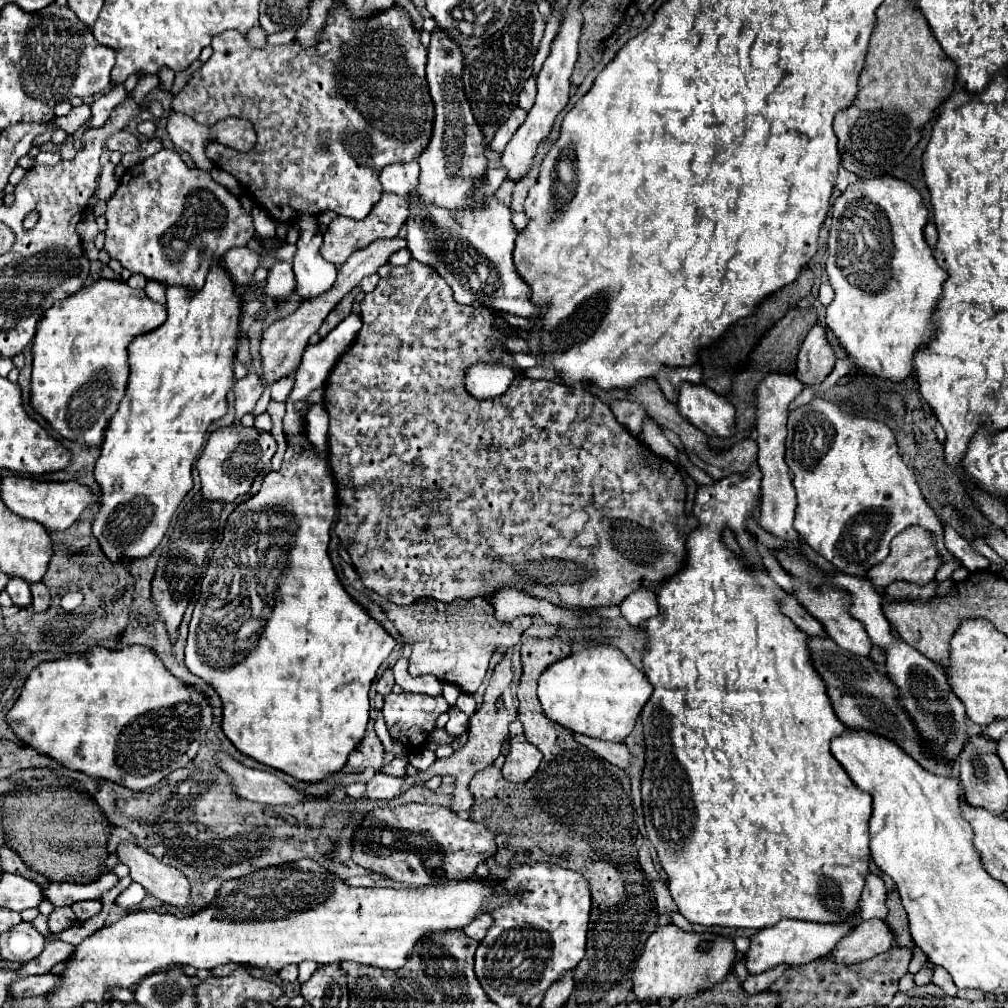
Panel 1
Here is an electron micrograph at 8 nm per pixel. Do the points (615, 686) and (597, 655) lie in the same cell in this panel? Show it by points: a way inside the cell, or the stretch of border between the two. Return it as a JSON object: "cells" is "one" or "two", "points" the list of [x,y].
{"cells":"one","points":[[613,668]]}

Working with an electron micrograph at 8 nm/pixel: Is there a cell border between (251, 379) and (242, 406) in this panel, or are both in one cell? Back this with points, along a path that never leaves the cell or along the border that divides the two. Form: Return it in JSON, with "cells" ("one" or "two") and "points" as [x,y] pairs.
{"cells":"one","points":[[248,394]]}

